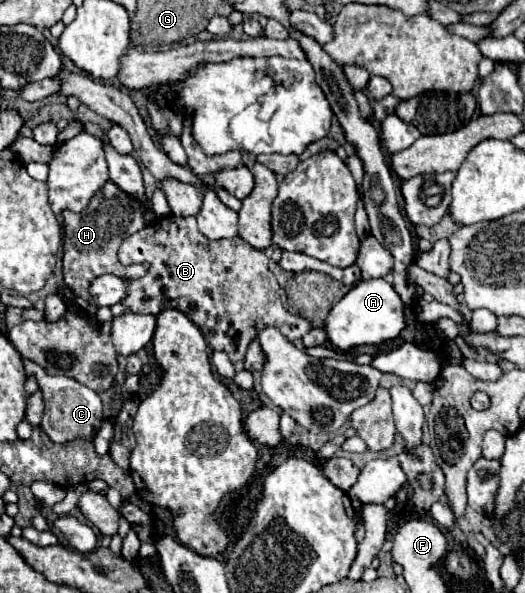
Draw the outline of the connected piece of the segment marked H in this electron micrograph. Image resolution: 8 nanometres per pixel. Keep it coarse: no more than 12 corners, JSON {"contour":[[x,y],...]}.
{"contour":[[114,182],[86,212],[64,212],[62,274],[78,306],[88,284],[140,278],[118,248],[144,228],[144,208]]}

